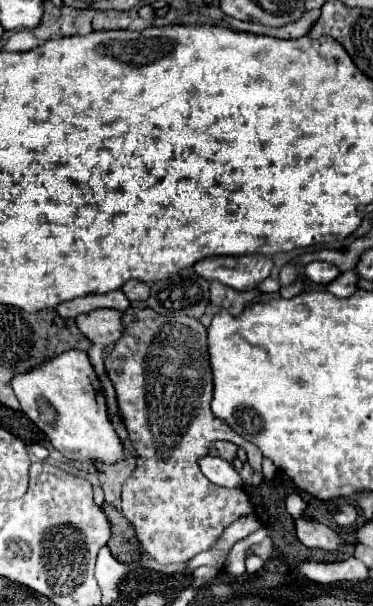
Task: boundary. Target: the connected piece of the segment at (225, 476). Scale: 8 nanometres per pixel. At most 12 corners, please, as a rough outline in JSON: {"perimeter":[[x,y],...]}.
{"perimeter":[[207,455],[199,461],[203,475],[219,487],[243,489],[233,465]]}

